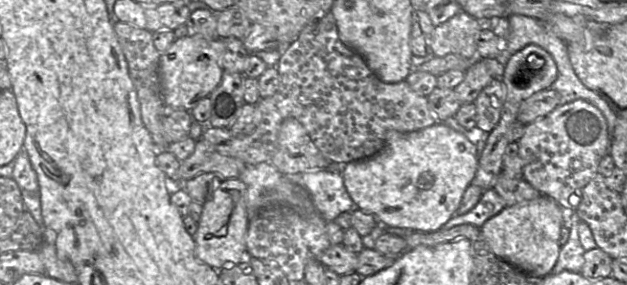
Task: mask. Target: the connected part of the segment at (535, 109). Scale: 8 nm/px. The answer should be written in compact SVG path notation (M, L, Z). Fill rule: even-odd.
M554 89L536 92L520 104L517 121L528 125L545 117L561 105L561 96Z

